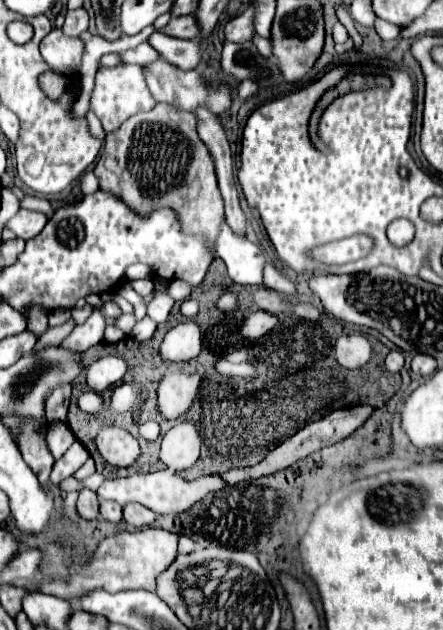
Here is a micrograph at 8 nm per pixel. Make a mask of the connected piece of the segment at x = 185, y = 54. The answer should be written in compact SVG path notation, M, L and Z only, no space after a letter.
M156 31L150 35L148 41L160 53L162 59L166 59L168 63L180 69L196 69L204 57L204 43L200 41L200 37L192 41L184 41L184 39L168 37L166 33Z

